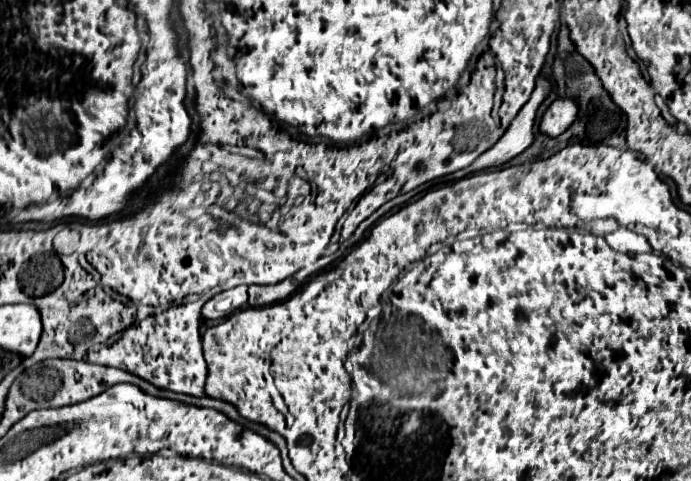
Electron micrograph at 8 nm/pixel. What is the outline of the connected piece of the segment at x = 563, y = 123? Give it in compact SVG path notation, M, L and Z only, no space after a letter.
M556 99L544 113L540 131L550 137L558 137L574 123L574 119L576 119L576 99Z

